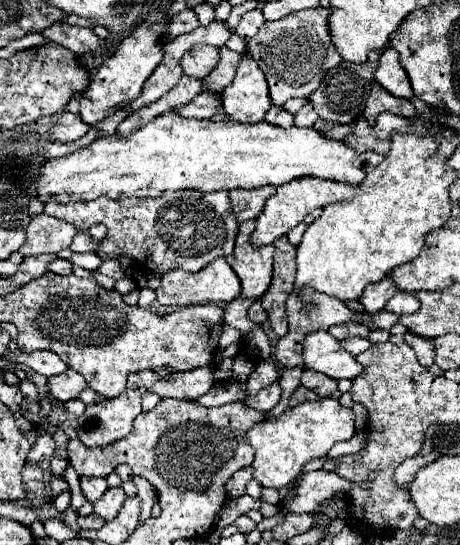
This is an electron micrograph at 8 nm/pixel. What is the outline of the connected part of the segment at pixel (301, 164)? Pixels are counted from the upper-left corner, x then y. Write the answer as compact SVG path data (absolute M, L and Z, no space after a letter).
M167 112L157 116L147 126L131 132L129 136L111 134L107 138L99 138L85 148L77 148L71 154L61 158L51 158L43 164L37 180L37 200L47 204L51 196L65 204L69 200L95 200L99 196L109 196L119 200L121 196L141 196L141 198L157 198L167 190L201 190L201 192L215 192L215 190L233 190L233 188L261 188L267 184L281 186L289 180L301 176L317 176L329 178L345 184L359 184L369 170L373 170L381 154L365 152L357 154L353 148L345 146L339 140L323 138L315 128L277 128L269 122L257 124L243 124L235 120L197 120L197 118L183 118L175 112Z

